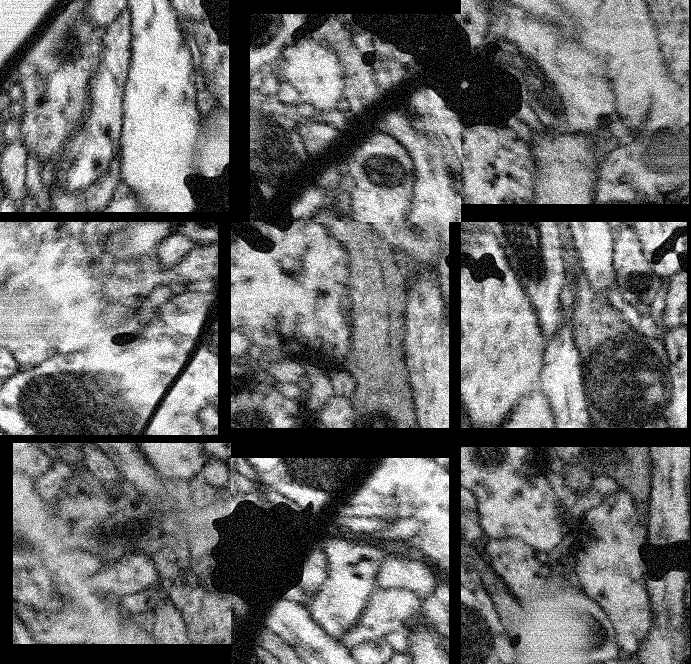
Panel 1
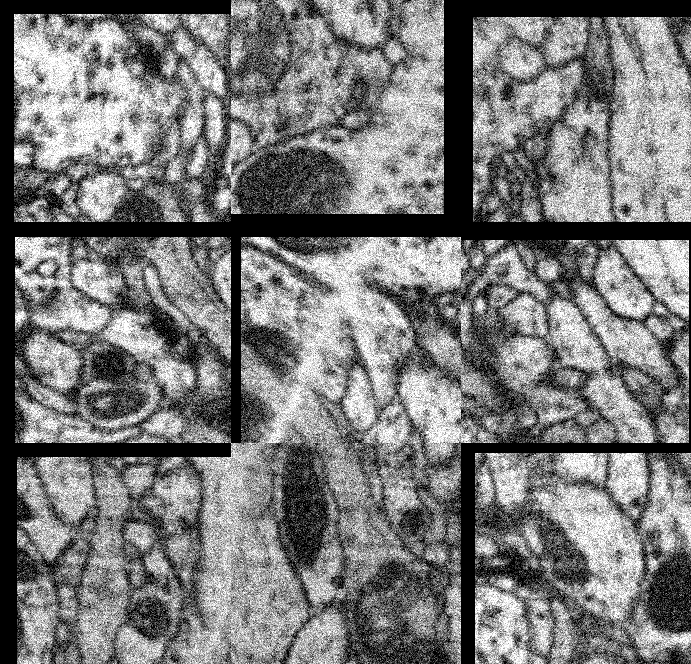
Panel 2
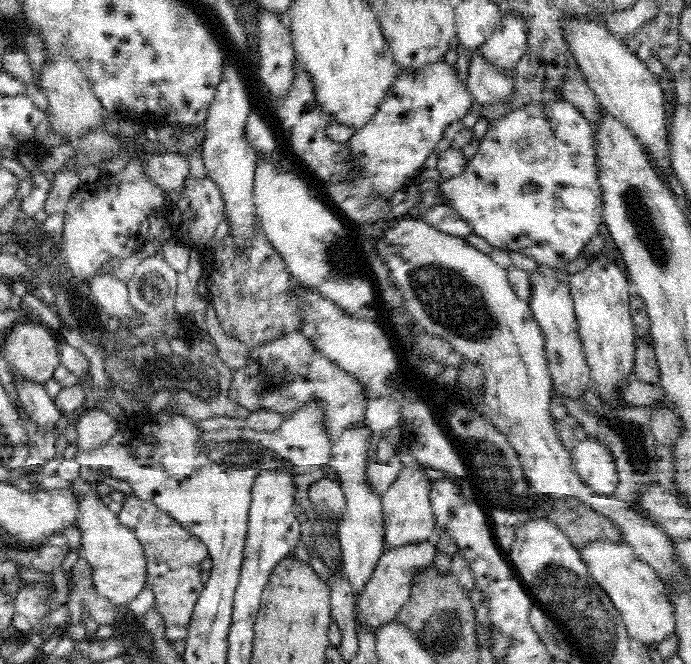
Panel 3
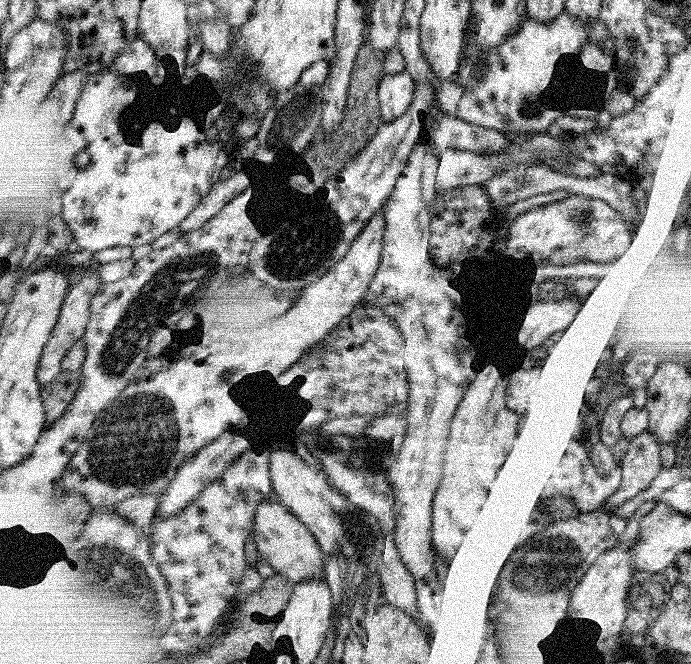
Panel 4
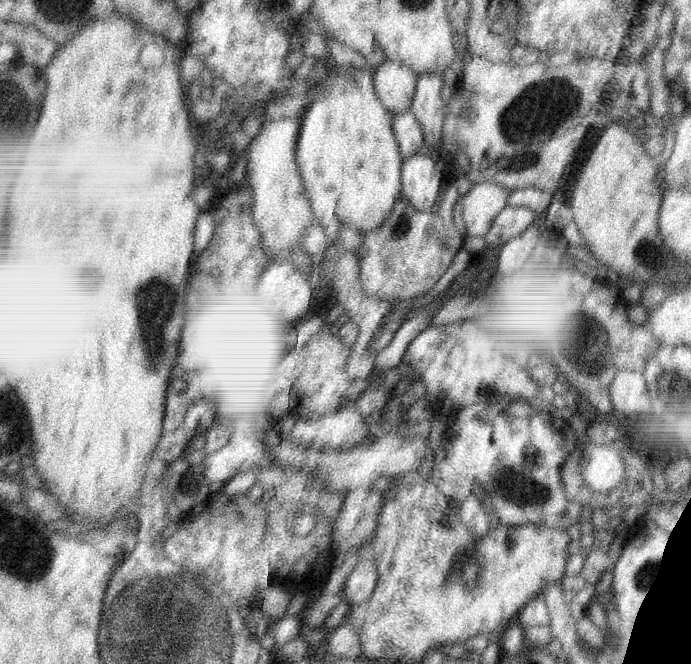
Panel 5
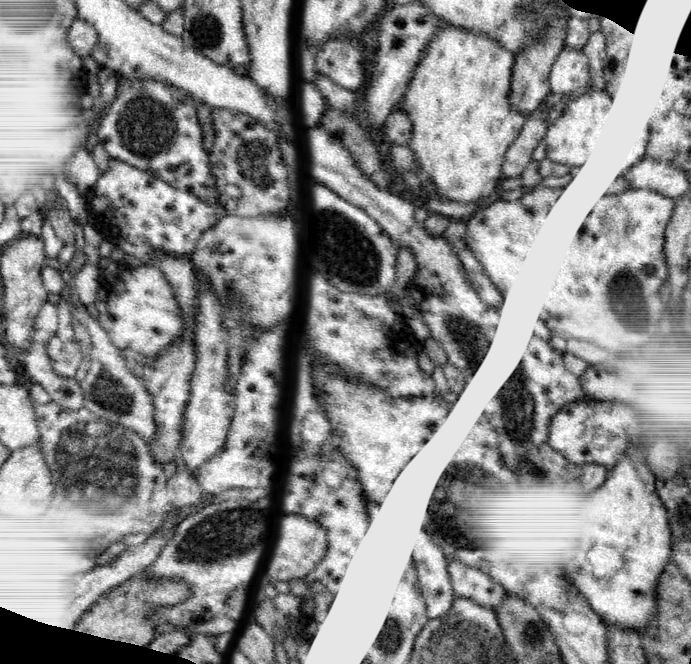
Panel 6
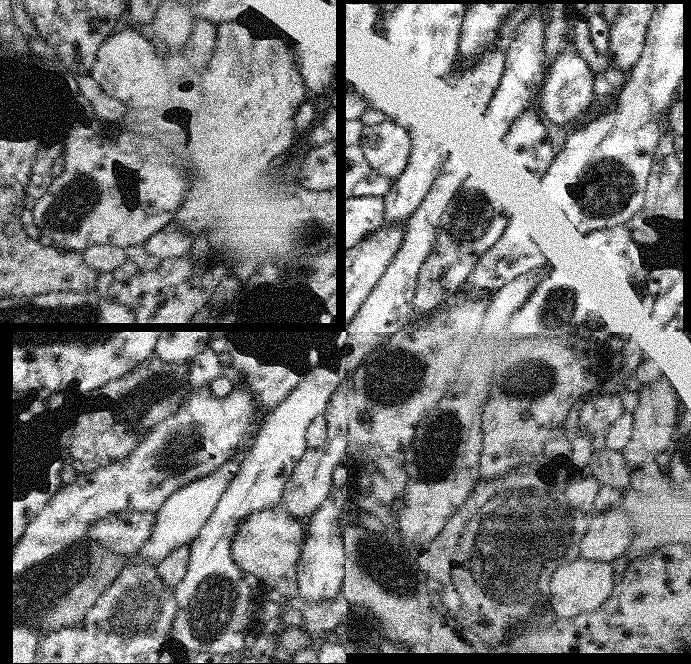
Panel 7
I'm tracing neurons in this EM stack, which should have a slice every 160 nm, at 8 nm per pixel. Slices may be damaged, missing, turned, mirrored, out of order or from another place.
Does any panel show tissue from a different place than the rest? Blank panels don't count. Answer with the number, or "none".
5

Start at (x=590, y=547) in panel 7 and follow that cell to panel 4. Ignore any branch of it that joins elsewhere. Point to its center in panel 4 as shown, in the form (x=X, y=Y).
(x=663, y=534)

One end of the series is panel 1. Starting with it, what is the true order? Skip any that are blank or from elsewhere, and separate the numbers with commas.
1, 2, 3, 4, 6, 7

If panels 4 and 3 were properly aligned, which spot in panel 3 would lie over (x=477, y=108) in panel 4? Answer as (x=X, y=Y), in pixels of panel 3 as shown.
(x=182, y=95)

